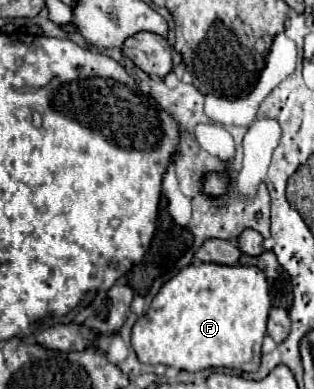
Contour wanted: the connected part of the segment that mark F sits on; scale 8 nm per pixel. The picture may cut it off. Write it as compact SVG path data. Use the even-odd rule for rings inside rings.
M189 264L159 288L147 314L133 326L131 346L143 364L165 364L189 372L219 366L255 372L269 308L267 280L259 268Z

